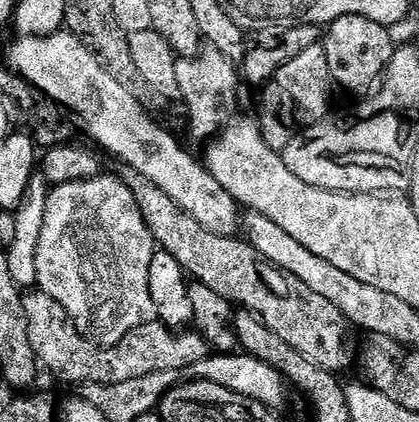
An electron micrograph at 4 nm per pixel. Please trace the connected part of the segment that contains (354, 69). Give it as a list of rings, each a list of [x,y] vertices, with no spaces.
[[[340,16],[340,20],[325,27],[324,45],[328,68],[335,83],[339,87],[351,86],[356,93],[363,93],[362,95],[373,91],[383,81],[386,69],[394,58],[396,41],[394,42],[390,34],[393,33],[387,27],[376,24],[376,20],[368,20],[364,16]]]

